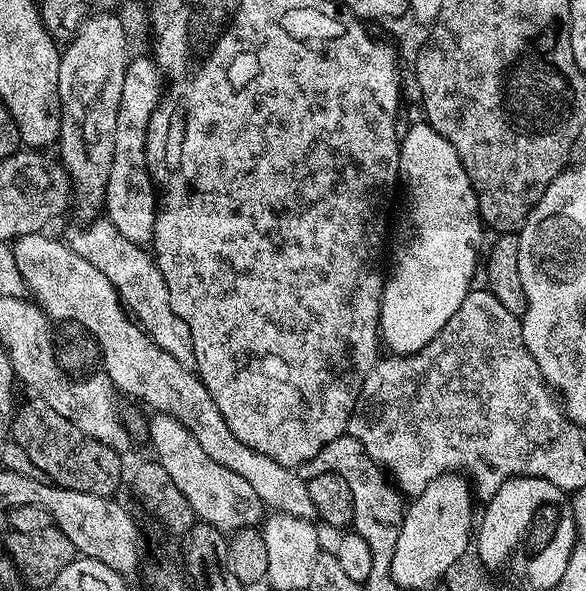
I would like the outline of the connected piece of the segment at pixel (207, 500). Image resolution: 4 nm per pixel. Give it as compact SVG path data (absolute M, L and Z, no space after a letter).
M165 412L152 414L148 420L148 436L156 447L155 459L160 461L162 470L170 474L178 490L182 490L197 521L212 524L225 534L261 523L266 509L258 494L254 494L254 489L247 484L246 478L242 478L242 474L234 474L234 470L226 470L226 466L218 466L218 462L206 455L206 450L198 446L198 438L194 438L194 434L186 430L178 418Z

